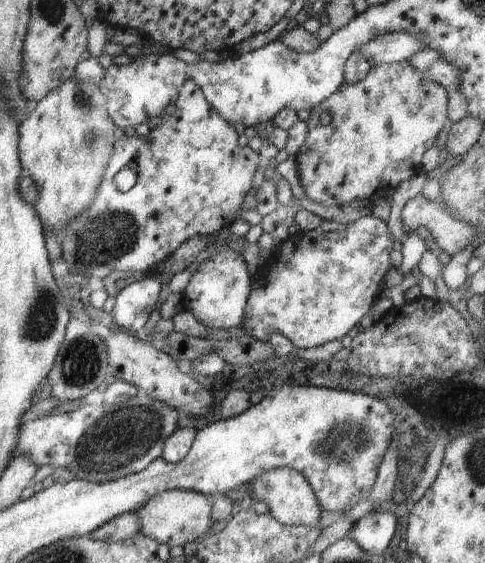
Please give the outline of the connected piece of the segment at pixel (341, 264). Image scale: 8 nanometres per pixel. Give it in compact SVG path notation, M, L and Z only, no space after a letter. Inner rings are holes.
M374 215L364 216L364 218L360 218L360 220L356 222L343 225L332 221L322 221L322 224L312 231L306 233L301 231L296 232L294 235L289 235L284 242L281 242L280 254L278 254L276 258L273 258L272 266L268 268L268 274L262 276L262 278L260 278L260 276L252 276L251 278L251 296L247 301L247 308L244 310L244 334L250 336L250 338L254 338L254 340L266 342L270 334L276 332L282 334L282 336L286 336L297 349L316 348L316 346L322 346L322 344L334 340L341 340L348 332L353 334L355 330L354 326L356 326L358 322L363 322L362 318L367 316L368 312L370 312L370 308L372 308L372 304L374 304L374 302L380 298L379 295L384 292L386 287L384 274L386 274L386 270L391 267L390 254L392 254L394 250L394 240L392 239L393 236L388 228L388 223L376 218Z

